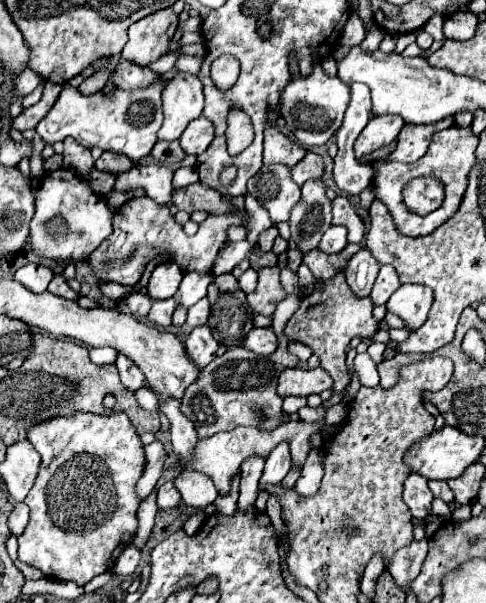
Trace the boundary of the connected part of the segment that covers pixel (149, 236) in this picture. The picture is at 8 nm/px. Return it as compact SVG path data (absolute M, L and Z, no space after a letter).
M227 197L231 203L231 211L225 215L209 215L203 223L199 223L199 231L195 235L185 235L183 227L173 219L169 207L157 205L153 201L125 201L121 211L113 217L113 233L89 255L89 267L97 279L115 281L119 285L135 285L139 283L145 265L157 257L161 251L171 251L173 261L183 271L211 271L215 263L215 255L221 245L227 241L227 229L231 225L243 225L243 207L245 197Z

